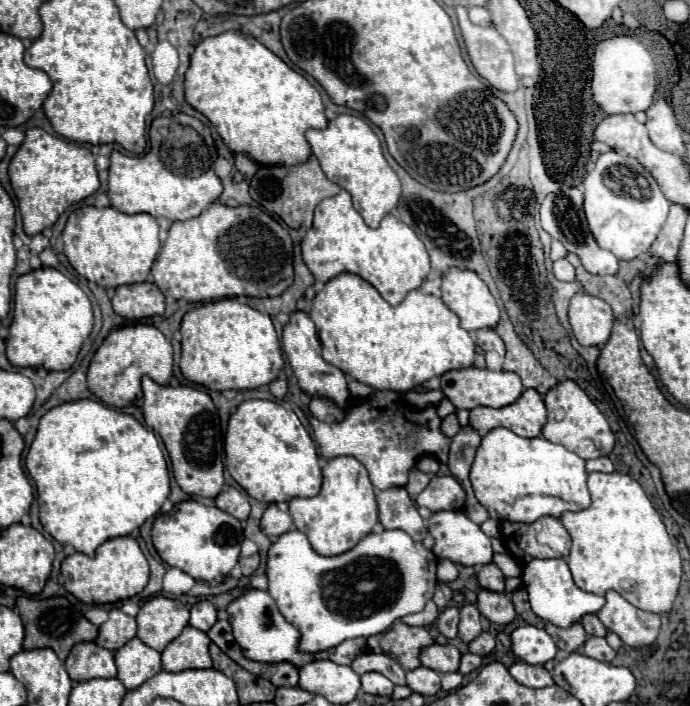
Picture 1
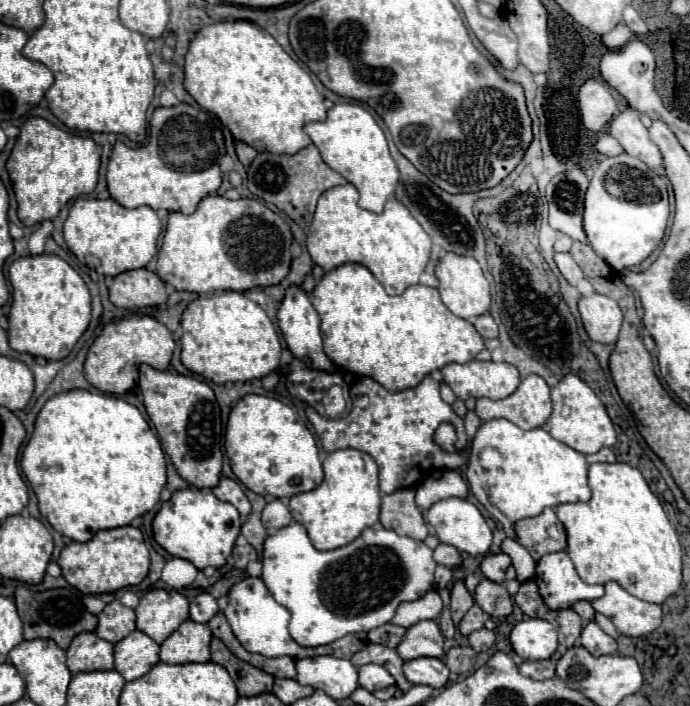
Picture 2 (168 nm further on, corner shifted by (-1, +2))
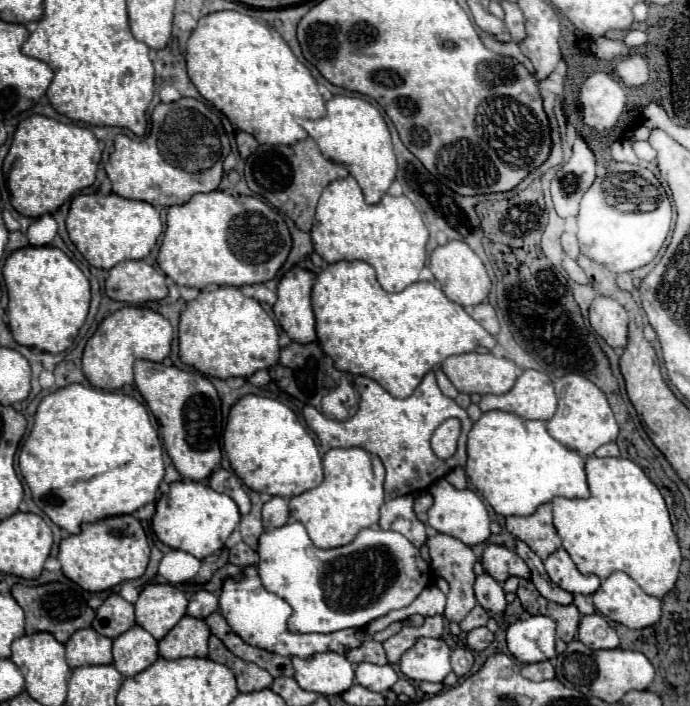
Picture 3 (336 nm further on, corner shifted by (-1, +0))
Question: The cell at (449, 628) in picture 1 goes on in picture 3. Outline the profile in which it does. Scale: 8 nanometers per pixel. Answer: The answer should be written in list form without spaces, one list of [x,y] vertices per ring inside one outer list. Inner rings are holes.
[[[446,534],[430,536],[426,544],[430,548],[430,566],[432,566],[432,570],[450,584],[444,618],[450,620],[450,622],[460,622],[476,606],[476,598],[474,598],[474,590],[472,590],[474,578],[476,578],[474,572],[472,572],[472,566],[476,562],[476,556],[474,556],[470,546],[462,544],[460,540],[452,538],[452,536],[446,536]]]

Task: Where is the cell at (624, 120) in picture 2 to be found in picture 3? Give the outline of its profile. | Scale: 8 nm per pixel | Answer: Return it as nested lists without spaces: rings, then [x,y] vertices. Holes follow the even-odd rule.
[[[636,140],[636,142],[632,142],[632,148],[634,148],[634,152],[640,160],[644,160],[644,162],[654,162],[656,160],[656,152],[652,150],[652,146],[648,142]]]

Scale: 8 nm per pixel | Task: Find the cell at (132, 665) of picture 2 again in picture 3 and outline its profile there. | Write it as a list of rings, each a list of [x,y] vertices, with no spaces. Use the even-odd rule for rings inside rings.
[[[140,626],[114,640],[114,668],[122,676],[136,676],[158,660],[158,642]]]

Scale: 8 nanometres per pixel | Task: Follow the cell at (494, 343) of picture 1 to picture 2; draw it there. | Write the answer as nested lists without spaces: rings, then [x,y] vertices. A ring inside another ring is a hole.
[[[482,314],[482,316],[474,318],[472,324],[480,332],[482,338],[498,338],[498,324],[494,322],[494,318],[490,314]]]

